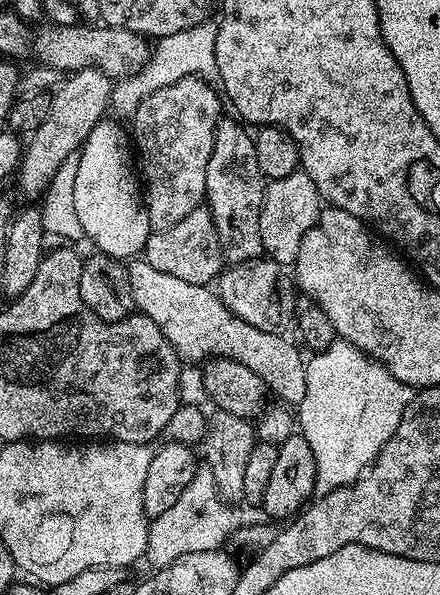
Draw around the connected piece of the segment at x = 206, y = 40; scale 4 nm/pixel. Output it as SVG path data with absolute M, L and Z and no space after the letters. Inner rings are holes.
M214 20L202 21L200 25L177 31L154 42L151 57L131 76L116 80L111 87L110 108L130 115L137 111L141 99L153 95L161 87L186 77L207 79L215 73L215 48L217 47L218 24Z

